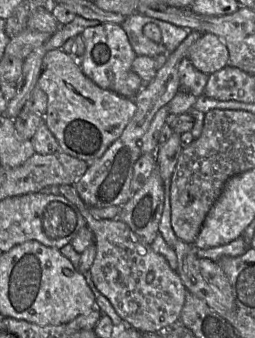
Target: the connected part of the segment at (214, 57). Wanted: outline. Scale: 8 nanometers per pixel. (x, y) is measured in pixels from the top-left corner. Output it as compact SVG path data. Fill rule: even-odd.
M206 33L190 47L188 58L198 71L211 75L228 65L229 52L219 37Z

